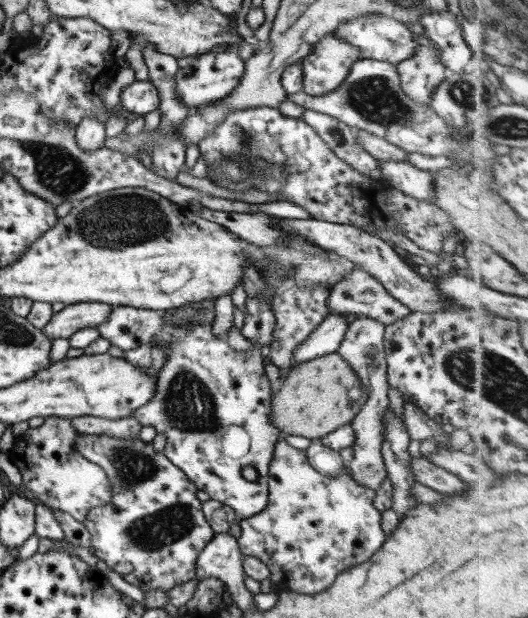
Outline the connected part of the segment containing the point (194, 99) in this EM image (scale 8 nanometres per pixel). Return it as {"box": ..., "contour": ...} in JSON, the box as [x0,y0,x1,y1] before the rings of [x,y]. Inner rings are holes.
{"box":[175,45,245,108],"contour":[[[221,45],[213,48],[202,56],[189,56],[178,59],[179,70],[175,74],[177,81],[177,99],[183,101],[187,107],[201,108],[203,105],[210,105],[212,102],[222,100],[235,91],[235,87],[241,81],[245,72],[245,63],[239,56],[239,45]]]}

